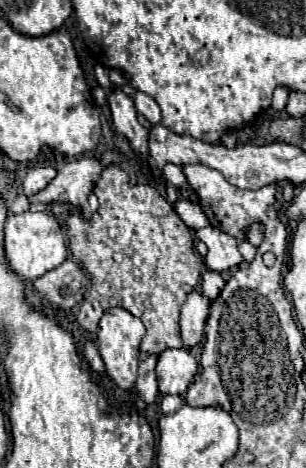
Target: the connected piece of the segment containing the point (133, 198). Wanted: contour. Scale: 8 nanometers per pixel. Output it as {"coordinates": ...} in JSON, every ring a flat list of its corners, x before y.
{"coordinates":[[117,165,107,167,103,171,101,179,95,185,95,195,99,199,99,211,91,217,91,221,85,223,81,219,81,213,71,213,67,219,69,249,73,257,81,261,85,271,89,271,91,275,91,291,85,297,77,315,79,325,85,331,95,333,103,313,117,305,139,317,147,327,147,335,141,341,143,355,183,347,179,329,179,309,185,303,187,293,197,287,201,271,205,267,201,255,195,251,193,231,177,217,173,205,169,205,153,185,131,185,127,173]]}

